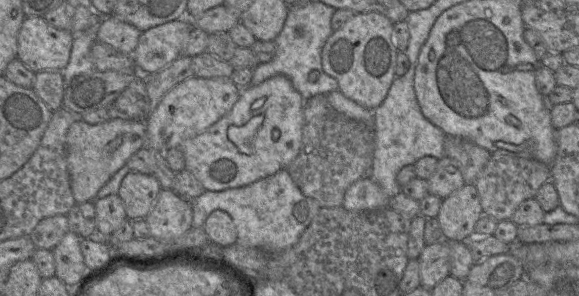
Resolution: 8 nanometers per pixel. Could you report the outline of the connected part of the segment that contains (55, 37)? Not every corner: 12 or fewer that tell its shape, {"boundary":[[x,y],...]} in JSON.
{"boundary":[[26,17],[17,58],[34,73],[62,71],[74,34]]}

